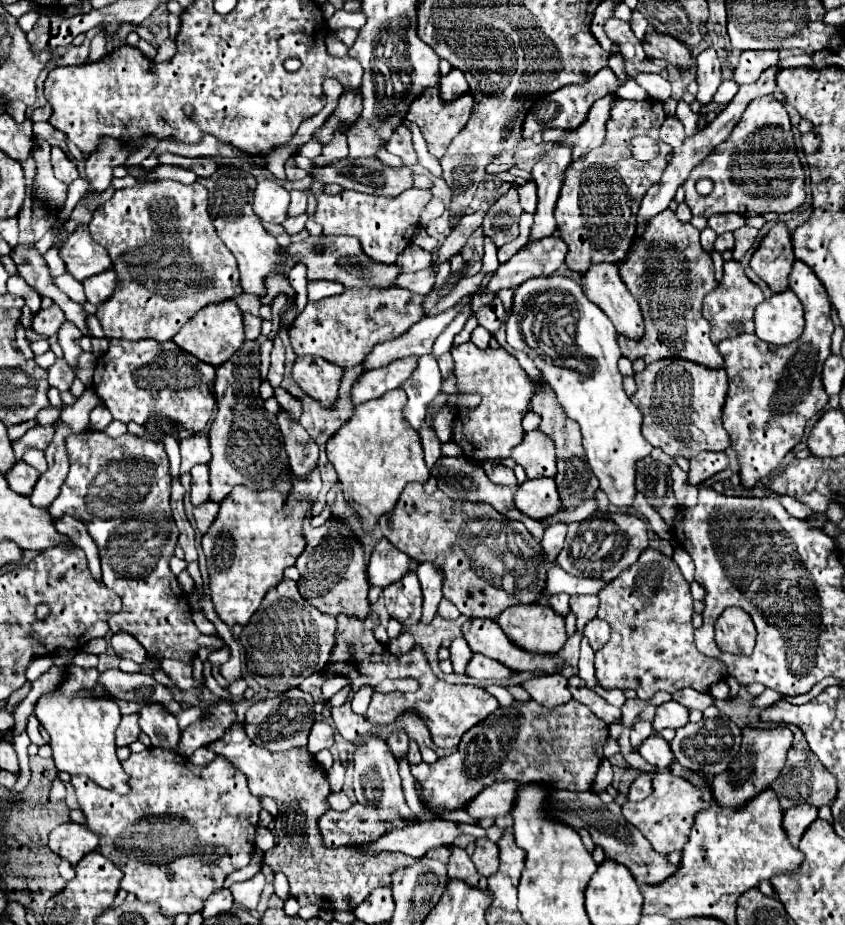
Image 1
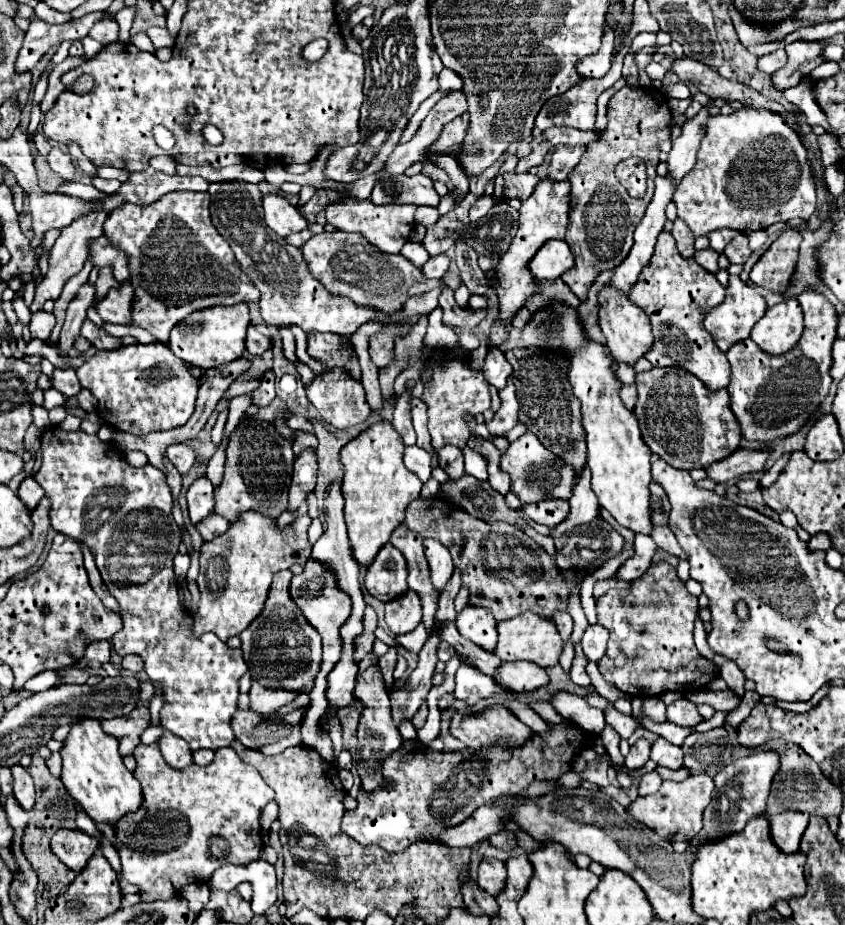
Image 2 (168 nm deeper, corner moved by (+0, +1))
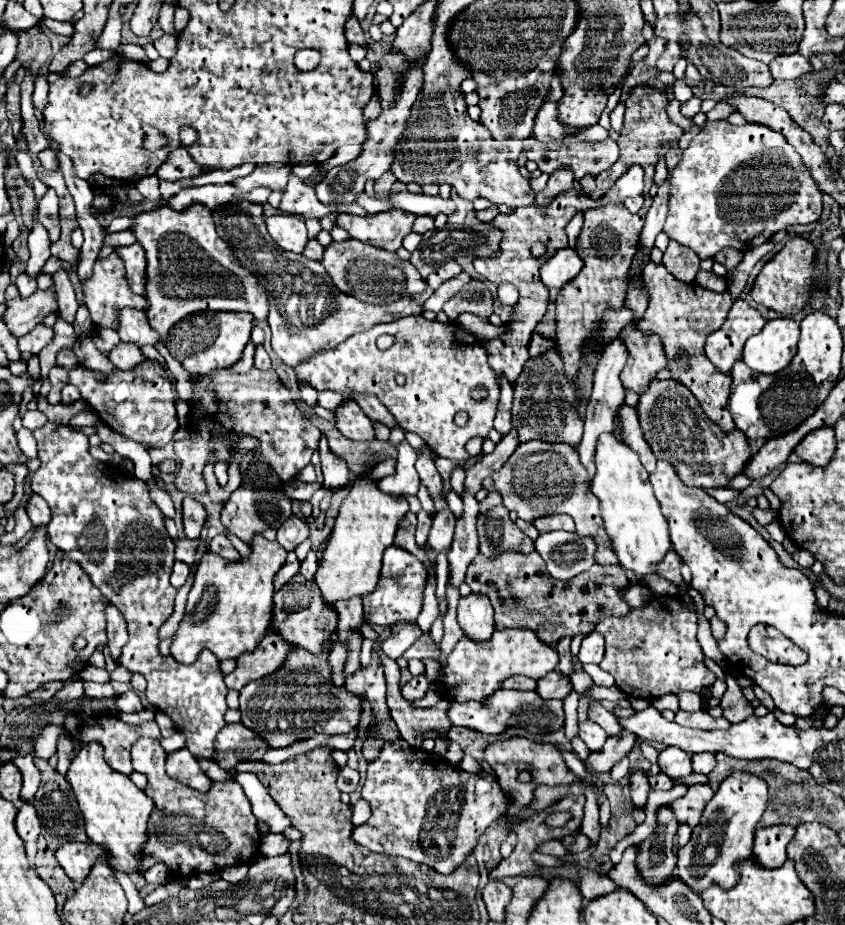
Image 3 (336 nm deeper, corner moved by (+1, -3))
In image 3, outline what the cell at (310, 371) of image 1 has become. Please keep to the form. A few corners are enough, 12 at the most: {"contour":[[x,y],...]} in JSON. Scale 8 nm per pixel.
{"contour":[[356,401],[334,411],[344,437],[366,441],[374,437],[372,421]]}

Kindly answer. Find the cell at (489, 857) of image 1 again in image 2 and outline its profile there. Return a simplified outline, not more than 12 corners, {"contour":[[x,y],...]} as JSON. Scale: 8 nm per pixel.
{"contour":[[483,859],[479,887],[497,897],[505,889],[507,871],[501,861]]}

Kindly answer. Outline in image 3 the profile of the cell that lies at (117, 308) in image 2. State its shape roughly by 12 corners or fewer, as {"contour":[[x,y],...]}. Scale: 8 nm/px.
{"contour":[[120,311],[120,341],[154,345],[160,335],[150,329],[146,313]]}

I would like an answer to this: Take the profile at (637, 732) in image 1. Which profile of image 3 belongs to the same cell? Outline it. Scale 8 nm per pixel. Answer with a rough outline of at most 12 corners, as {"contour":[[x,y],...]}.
{"contour":[[646,771],[630,775],[630,793],[636,807],[646,805],[648,777]]}

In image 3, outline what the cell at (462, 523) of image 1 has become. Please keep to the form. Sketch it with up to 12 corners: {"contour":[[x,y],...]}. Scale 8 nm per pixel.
{"contour":[[538,551],[476,557],[466,583],[498,629],[548,645],[630,609],[620,565],[560,583]]}

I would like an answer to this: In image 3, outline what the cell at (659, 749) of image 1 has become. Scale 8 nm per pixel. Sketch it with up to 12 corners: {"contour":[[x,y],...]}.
{"contour":[[676,747],[658,755],[658,765],[668,777],[692,773],[690,755]]}

